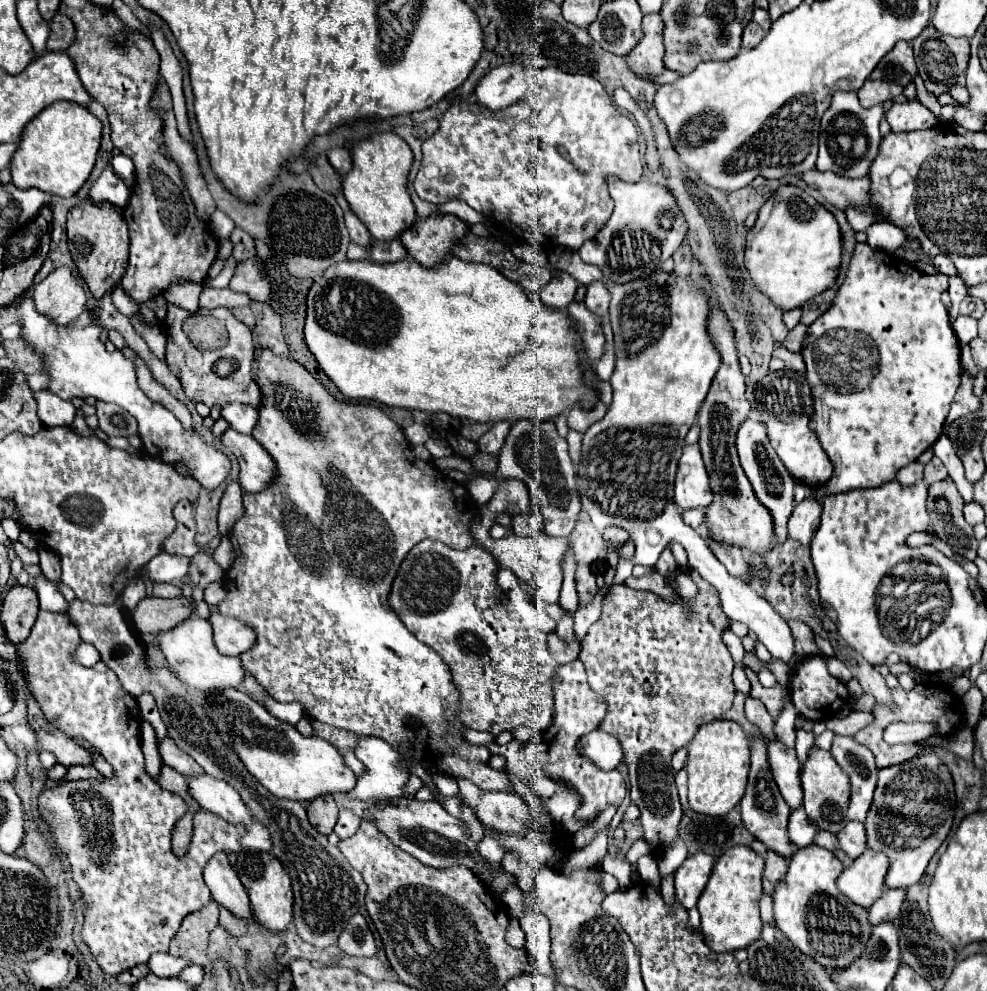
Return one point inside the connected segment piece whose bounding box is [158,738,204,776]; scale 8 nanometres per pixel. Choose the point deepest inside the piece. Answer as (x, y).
(175, 758)

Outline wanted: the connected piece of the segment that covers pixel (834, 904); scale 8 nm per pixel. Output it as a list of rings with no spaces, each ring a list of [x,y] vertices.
[[[810,844],[798,848],[790,860],[784,878],[776,884],[774,920],[776,928],[804,954],[812,956],[824,968],[846,968],[864,950],[872,934],[868,912],[842,896],[836,888],[836,878],[842,874],[840,860],[826,848]]]

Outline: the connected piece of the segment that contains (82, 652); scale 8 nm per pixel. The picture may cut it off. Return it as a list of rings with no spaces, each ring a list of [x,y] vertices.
[[[82,642],[72,654],[72,660],[76,660],[76,664],[82,664],[86,667],[93,666],[94,662],[98,662],[98,658],[100,656],[98,656],[96,648],[92,644],[86,644],[86,642]]]

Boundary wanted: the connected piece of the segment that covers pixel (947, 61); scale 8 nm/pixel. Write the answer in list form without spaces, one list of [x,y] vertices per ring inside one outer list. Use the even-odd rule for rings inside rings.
[[[932,26],[924,28],[924,32],[920,32],[920,36],[912,42],[914,46],[914,56],[916,56],[916,64],[918,64],[918,74],[924,80],[924,86],[928,90],[928,94],[932,96],[940,96],[940,94],[948,94],[950,86],[954,82],[958,82],[960,74],[966,72],[968,68],[968,60],[970,60],[970,40],[968,38],[952,38],[952,36],[944,36],[940,32],[936,32]]]

